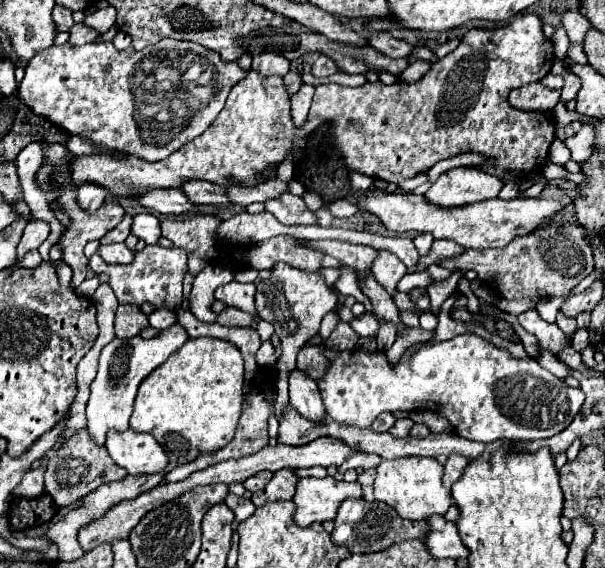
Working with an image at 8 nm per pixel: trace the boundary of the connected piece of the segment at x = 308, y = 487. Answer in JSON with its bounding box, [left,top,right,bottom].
[293,476,361,526]

